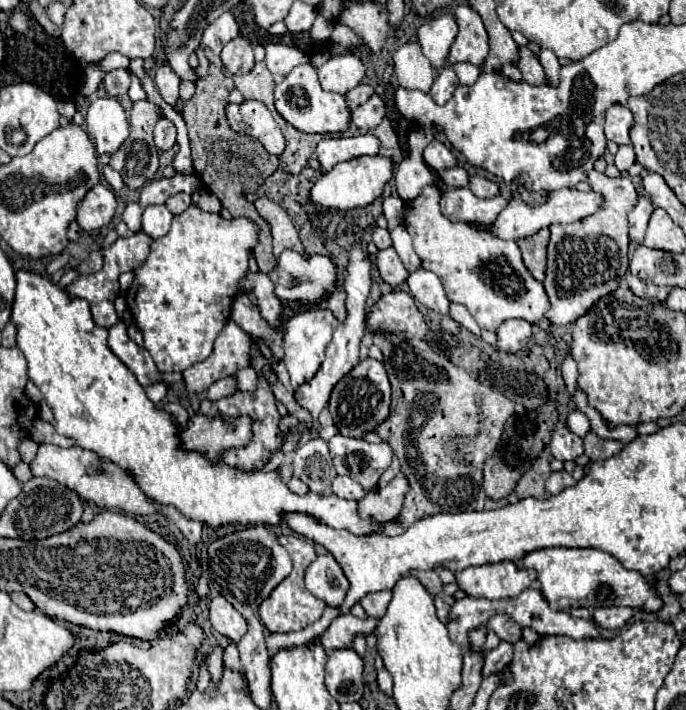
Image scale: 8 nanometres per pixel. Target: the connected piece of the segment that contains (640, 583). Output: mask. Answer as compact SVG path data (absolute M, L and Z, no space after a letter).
M551 547L527 553L517 561L519 569L533 569L541 585L541 593L551 609L563 609L557 605L559 599L569 599L569 607L611 607L627 605L633 609L659 611L661 599L657 589L637 571L625 569L613 555L599 549L569 549Z

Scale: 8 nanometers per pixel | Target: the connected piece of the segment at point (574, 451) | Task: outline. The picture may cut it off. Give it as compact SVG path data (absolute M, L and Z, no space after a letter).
M561 427L555 429L549 443L549 451L559 461L575 461L579 455L583 455L583 441L567 427Z

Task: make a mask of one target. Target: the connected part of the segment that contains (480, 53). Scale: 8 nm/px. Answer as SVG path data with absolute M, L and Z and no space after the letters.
M457 5L453 9L453 17L459 25L459 33L451 45L447 61L451 65L467 61L481 67L489 53L489 43L487 43L489 37L479 13L469 5Z

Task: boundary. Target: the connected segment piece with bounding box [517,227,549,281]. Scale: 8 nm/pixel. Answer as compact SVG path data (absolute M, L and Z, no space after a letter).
M541 229L539 233L519 239L517 241L523 253L523 261L527 263L527 269L537 281L545 279L545 263L547 263L547 243L549 243L549 229Z

